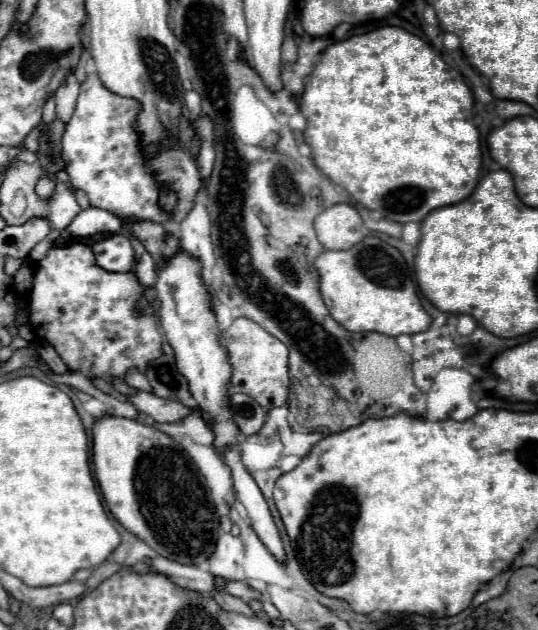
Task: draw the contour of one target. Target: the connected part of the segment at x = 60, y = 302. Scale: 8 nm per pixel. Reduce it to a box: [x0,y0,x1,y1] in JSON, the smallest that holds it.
[30,244,162,382]

